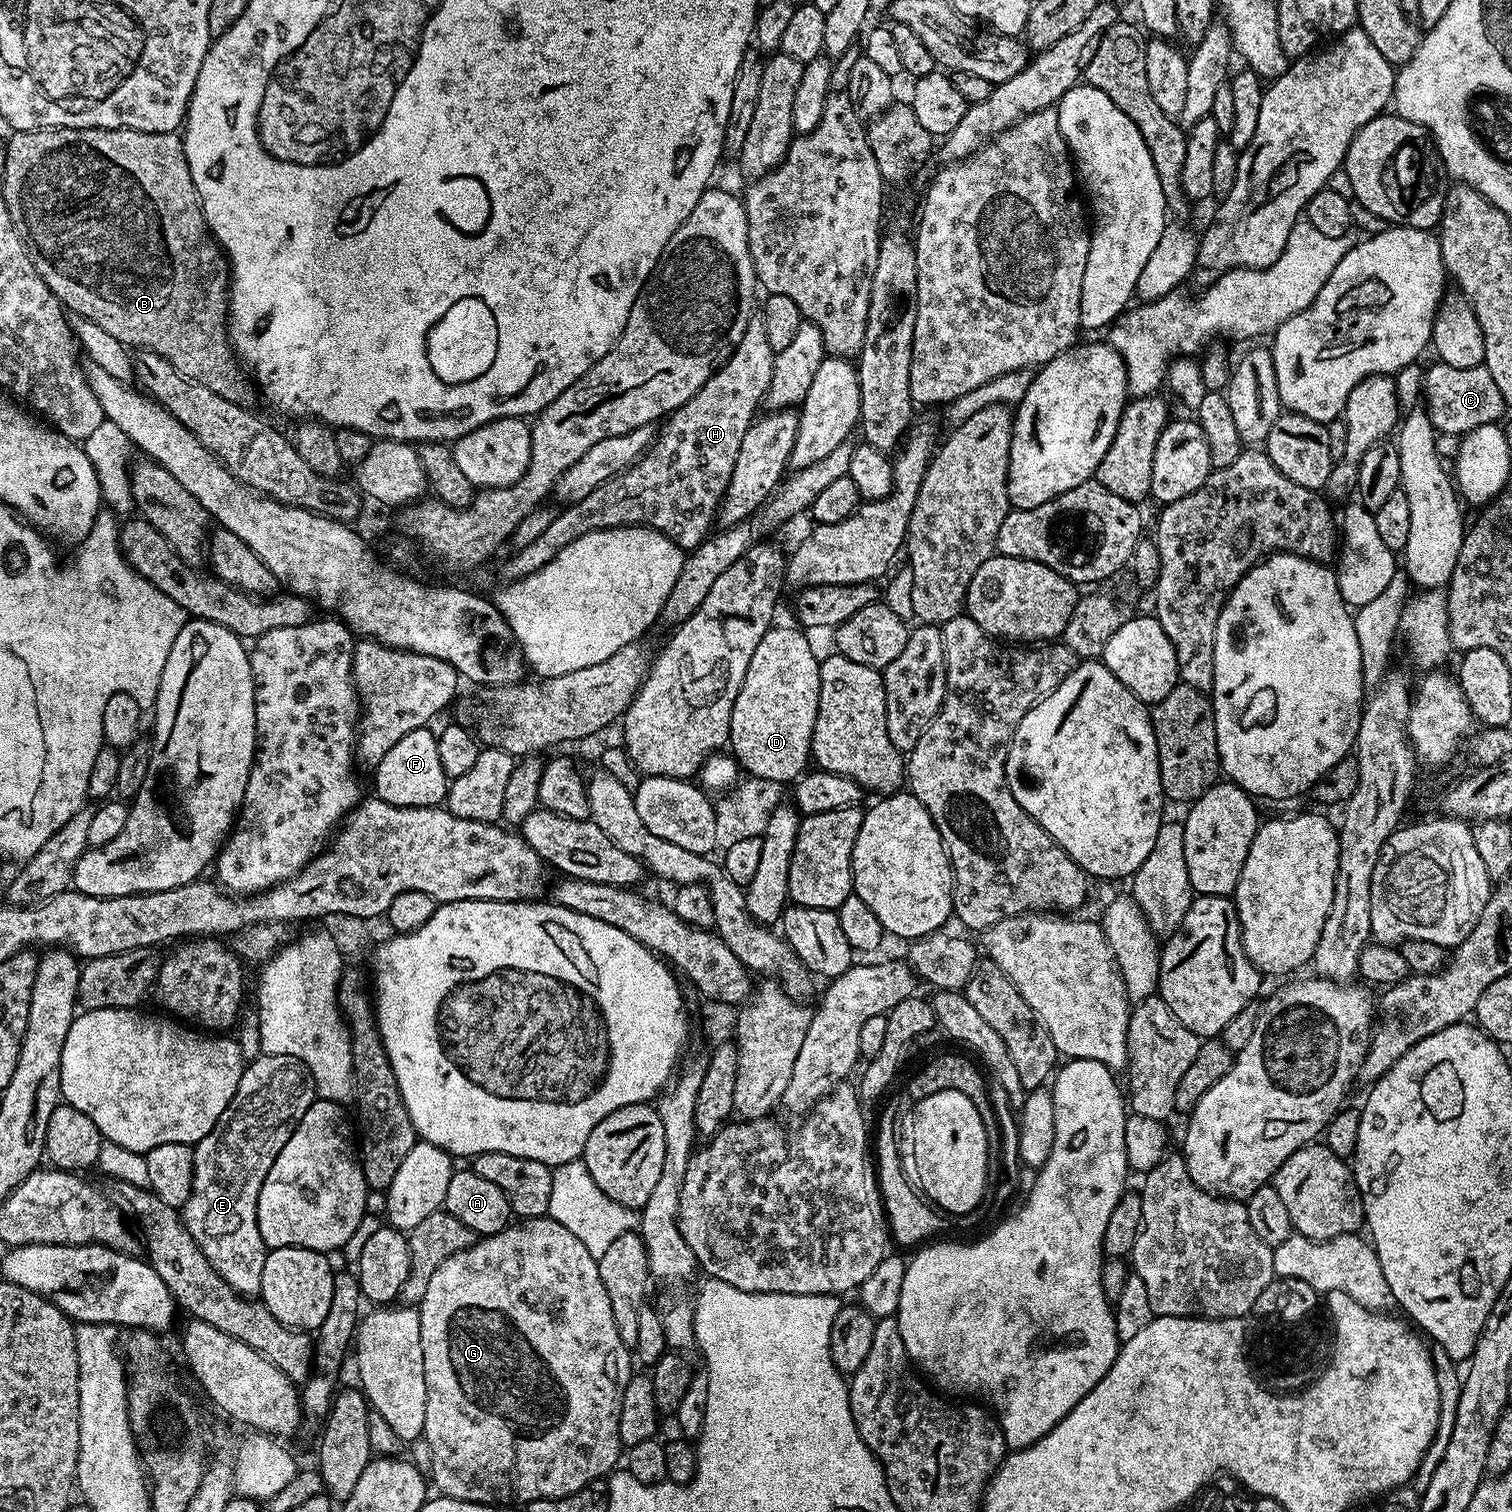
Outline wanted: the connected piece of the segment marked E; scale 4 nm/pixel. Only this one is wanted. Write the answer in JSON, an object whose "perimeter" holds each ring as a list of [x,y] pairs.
{"perimeter":[[[263,1054],[257,1057],[253,1064],[251,1061],[245,1067],[238,1090],[234,1090],[234,1098],[230,1098],[230,1106],[222,1110],[214,1130],[210,1130],[206,1138],[194,1145],[192,1192],[182,1207],[184,1227],[210,1266],[222,1274],[224,1281],[234,1291],[249,1298],[255,1297],[260,1291],[266,1255],[264,1239],[258,1230],[258,1194],[262,1190],[262,1182],[266,1182],[266,1174],[270,1166],[274,1166],[274,1158],[278,1158],[282,1146],[286,1146],[290,1134],[294,1134],[302,1114],[306,1114],[312,1101],[317,1099],[312,1075],[298,1058]]]}

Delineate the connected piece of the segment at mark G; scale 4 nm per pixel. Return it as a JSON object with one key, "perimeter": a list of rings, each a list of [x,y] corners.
{"perimeter":[[[550,1215],[529,1216],[521,1219],[519,1222],[509,1224],[507,1228],[504,1228],[498,1234],[479,1237],[476,1243],[471,1244],[466,1250],[462,1250],[458,1254],[450,1254],[450,1258],[446,1258],[446,1262],[442,1262],[442,1266],[438,1266],[438,1270],[434,1270],[434,1275],[430,1277],[430,1287],[426,1290],[426,1298],[422,1298],[418,1311],[421,1318],[422,1359],[425,1363],[425,1382],[428,1387],[423,1438],[430,1444],[430,1452],[433,1455],[430,1480],[439,1495],[449,1496],[455,1500],[474,1502],[475,1504],[494,1504],[497,1506],[520,1504],[520,1506],[527,1506],[538,1498],[562,1498],[566,1494],[574,1494],[574,1490],[582,1490],[582,1486],[607,1477],[619,1465],[616,1464],[619,1460],[621,1463],[622,1445],[620,1435],[618,1434],[618,1418],[622,1410],[622,1394],[626,1394],[628,1379],[634,1375],[634,1368],[632,1368],[634,1356],[622,1342],[622,1338],[618,1334],[618,1326],[614,1326],[614,1310],[610,1310],[610,1298],[606,1295],[606,1286],[602,1286],[602,1274],[598,1274],[597,1257],[592,1256],[589,1250],[586,1250],[586,1246],[582,1244],[581,1239],[576,1238],[570,1230],[562,1226],[562,1223],[555,1221]]]}

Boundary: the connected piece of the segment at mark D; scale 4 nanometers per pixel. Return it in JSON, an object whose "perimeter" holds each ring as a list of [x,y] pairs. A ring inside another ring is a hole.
{"perimeter":[[[773,626],[769,628],[768,633],[758,642],[758,650],[754,650],[754,658],[750,658],[750,666],[746,666],[746,678],[738,690],[738,698],[734,698],[734,710],[730,714],[730,734],[728,735],[728,744],[730,745],[731,755],[734,757],[737,765],[746,770],[749,777],[755,777],[757,781],[769,780],[772,784],[788,784],[800,779],[804,775],[810,764],[812,754],[812,735],[814,734],[814,722],[818,718],[818,694],[820,693],[820,660],[816,652],[812,649],[812,644],[807,640],[805,633],[799,627],[779,628]]]}

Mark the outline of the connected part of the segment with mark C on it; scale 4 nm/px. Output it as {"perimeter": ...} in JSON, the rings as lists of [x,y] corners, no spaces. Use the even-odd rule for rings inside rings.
{"perimeter":[[[1439,362],[1433,364],[1424,378],[1424,404],[1437,433],[1461,437],[1478,426],[1497,423],[1500,416],[1505,415],[1502,392],[1487,367],[1454,367]]]}

